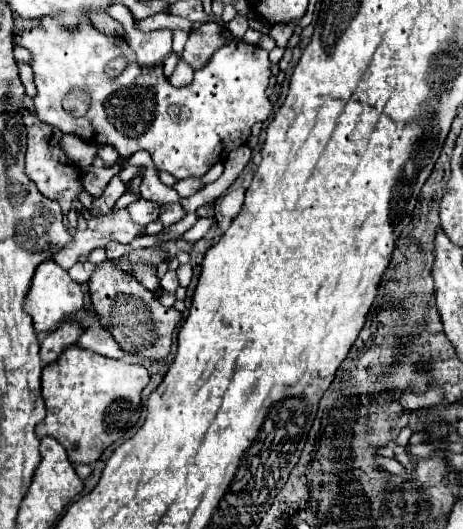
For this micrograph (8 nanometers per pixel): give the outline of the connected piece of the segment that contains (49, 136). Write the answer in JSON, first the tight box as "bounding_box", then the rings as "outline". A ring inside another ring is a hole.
{"bounding_box":[25,124,83,214],"outline":[[[27,124],[27,154],[25,154],[25,172],[27,176],[35,182],[37,190],[47,196],[49,200],[57,202],[63,210],[63,214],[67,214],[71,210],[71,202],[83,192],[83,184],[81,184],[81,176],[83,170],[79,166],[75,166],[67,154],[61,148],[61,136],[63,132],[59,132],[57,128],[49,126],[49,124]]]}

